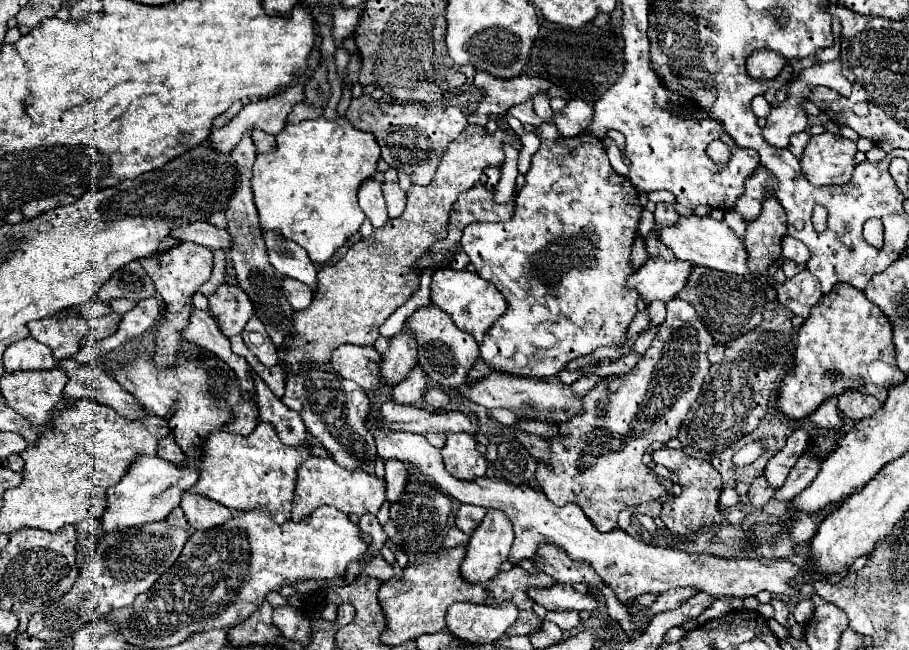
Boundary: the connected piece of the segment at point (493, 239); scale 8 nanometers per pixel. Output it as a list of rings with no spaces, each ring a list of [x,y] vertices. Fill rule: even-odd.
[[[580,133],[576,137],[560,137],[560,139],[540,139],[540,149],[538,153],[532,157],[532,167],[526,173],[526,185],[522,189],[516,189],[516,213],[510,221],[506,223],[470,223],[464,227],[464,235],[462,235],[462,251],[468,255],[470,263],[476,267],[476,273],[494,283],[498,287],[498,291],[504,295],[504,299],[508,301],[508,309],[506,313],[494,321],[494,325],[488,329],[488,333],[484,335],[482,343],[480,343],[480,357],[482,361],[500,373],[508,373],[514,377],[532,377],[532,379],[544,379],[544,377],[554,377],[558,375],[562,369],[566,369],[566,365],[572,359],[578,357],[586,357],[590,353],[594,353],[598,347],[622,347],[626,345],[626,331],[630,321],[636,315],[636,301],[638,301],[638,291],[636,289],[628,289],[626,287],[626,279],[634,273],[632,265],[630,265],[630,247],[632,241],[636,237],[638,231],[638,223],[642,217],[642,207],[638,201],[638,191],[636,187],[628,181],[628,177],[618,175],[606,157],[604,151],[604,143],[602,139],[594,137],[592,133]]]

